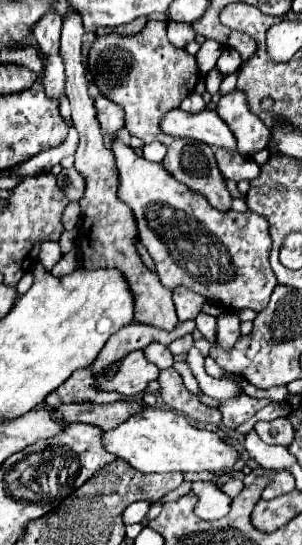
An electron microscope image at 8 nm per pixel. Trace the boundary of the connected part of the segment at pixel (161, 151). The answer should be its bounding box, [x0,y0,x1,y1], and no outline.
[143,142,165,162]

